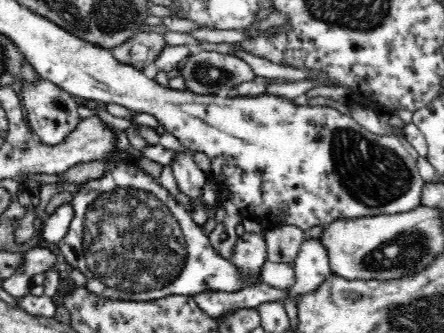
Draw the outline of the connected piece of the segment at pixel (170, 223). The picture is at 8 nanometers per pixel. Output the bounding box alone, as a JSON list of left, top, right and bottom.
[58,157,263,300]

